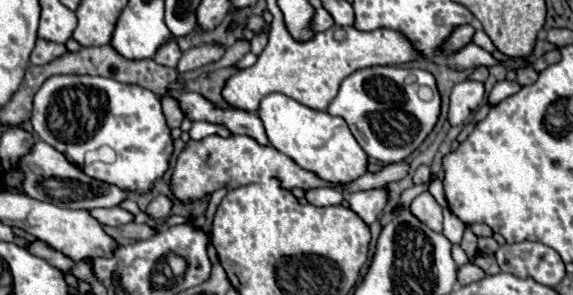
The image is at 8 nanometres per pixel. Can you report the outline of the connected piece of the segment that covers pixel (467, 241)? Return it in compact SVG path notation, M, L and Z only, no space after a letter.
M464 230L464 238L462 238L462 250L466 252L466 256L468 256L468 260L470 262L474 262L474 258L476 258L476 254L478 254L478 246L476 246L476 236L472 234L472 232L468 232L468 230Z

